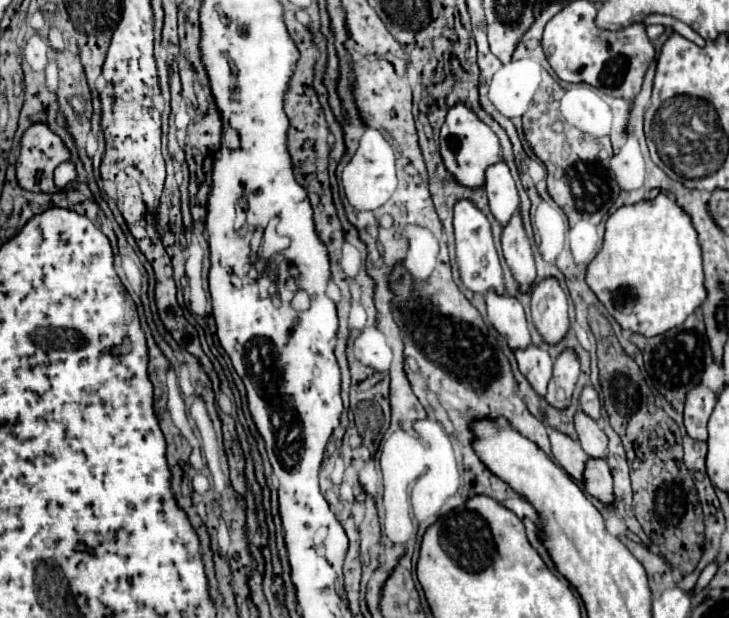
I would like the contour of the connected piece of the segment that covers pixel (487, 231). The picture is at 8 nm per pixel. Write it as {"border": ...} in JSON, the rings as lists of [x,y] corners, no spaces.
{"border":[[[459,198],[455,202],[453,226],[455,226],[455,242],[457,242],[457,264],[459,264],[459,274],[463,284],[469,290],[481,294],[485,294],[491,288],[497,292],[505,292],[503,272],[501,272],[501,264],[499,264],[499,256],[495,250],[493,232],[487,216],[469,198]]]}

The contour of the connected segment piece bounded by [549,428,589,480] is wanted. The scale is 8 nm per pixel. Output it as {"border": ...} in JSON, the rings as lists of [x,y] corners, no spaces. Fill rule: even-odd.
{"border":[[[555,428],[549,432],[549,440],[551,440],[551,452],[555,460],[561,464],[561,468],[569,472],[573,478],[583,480],[583,468],[589,456],[583,452],[581,444]]]}

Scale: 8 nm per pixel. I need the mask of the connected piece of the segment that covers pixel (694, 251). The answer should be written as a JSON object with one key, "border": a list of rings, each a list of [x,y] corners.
{"border":[[[659,194],[653,200],[621,206],[607,220],[603,248],[587,266],[587,284],[605,304],[607,312],[621,324],[623,330],[631,330],[651,338],[681,326],[687,316],[693,314],[707,298],[703,250],[691,216],[673,198],[667,198],[665,194]]]}

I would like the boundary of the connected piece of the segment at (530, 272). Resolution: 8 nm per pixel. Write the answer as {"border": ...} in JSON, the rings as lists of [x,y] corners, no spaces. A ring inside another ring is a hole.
{"border":[[[519,210],[503,226],[501,244],[503,244],[503,256],[509,264],[515,280],[519,282],[521,290],[527,290],[535,280],[535,260],[533,260],[531,244],[525,234],[523,218],[521,218]]]}

